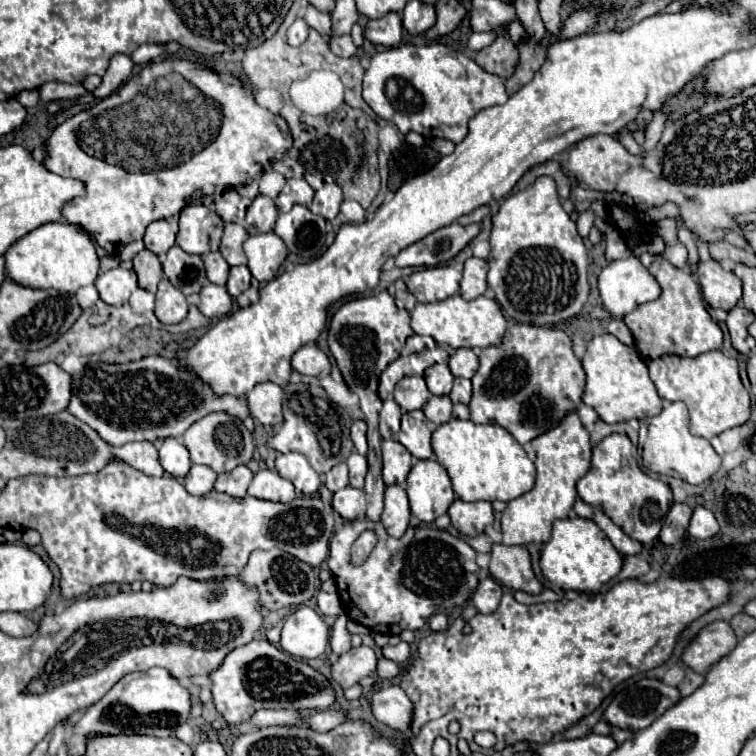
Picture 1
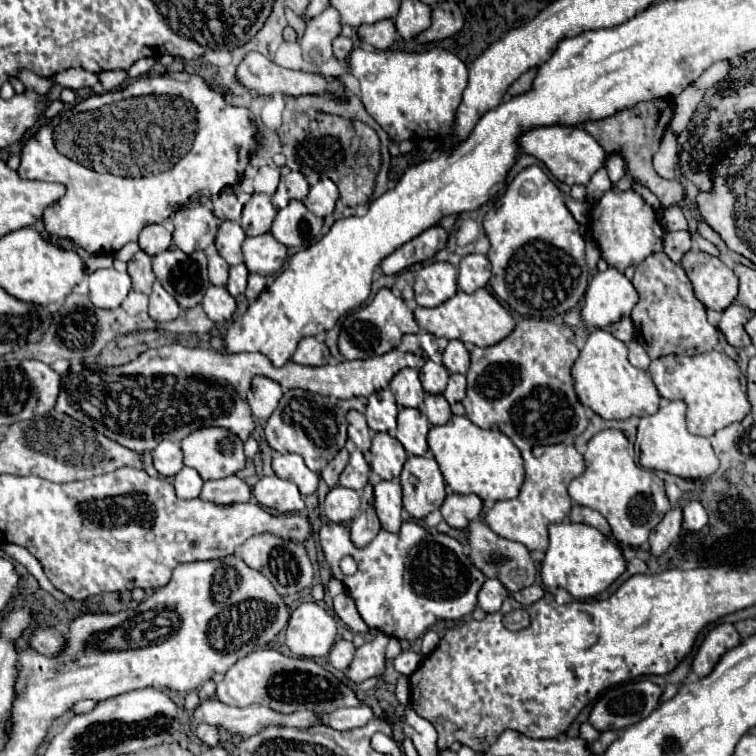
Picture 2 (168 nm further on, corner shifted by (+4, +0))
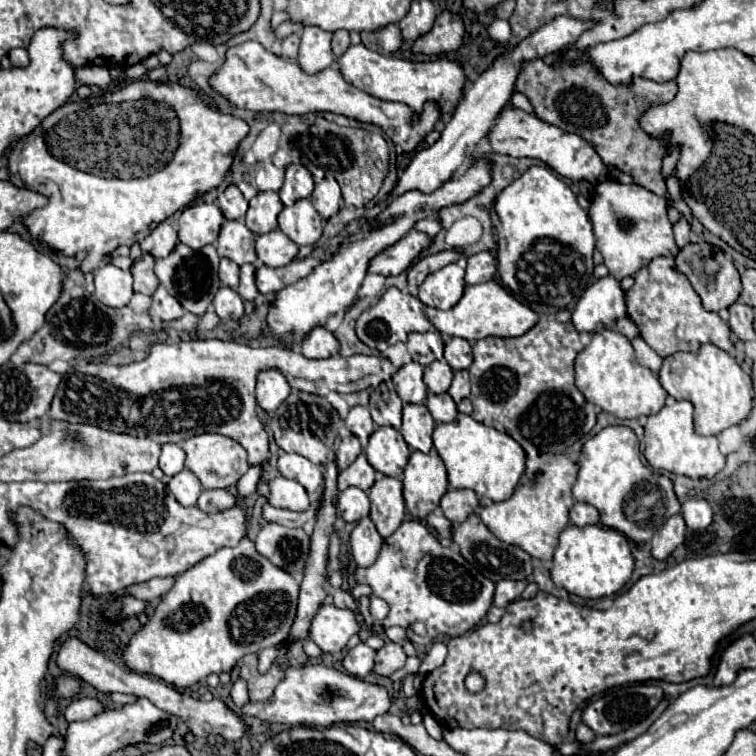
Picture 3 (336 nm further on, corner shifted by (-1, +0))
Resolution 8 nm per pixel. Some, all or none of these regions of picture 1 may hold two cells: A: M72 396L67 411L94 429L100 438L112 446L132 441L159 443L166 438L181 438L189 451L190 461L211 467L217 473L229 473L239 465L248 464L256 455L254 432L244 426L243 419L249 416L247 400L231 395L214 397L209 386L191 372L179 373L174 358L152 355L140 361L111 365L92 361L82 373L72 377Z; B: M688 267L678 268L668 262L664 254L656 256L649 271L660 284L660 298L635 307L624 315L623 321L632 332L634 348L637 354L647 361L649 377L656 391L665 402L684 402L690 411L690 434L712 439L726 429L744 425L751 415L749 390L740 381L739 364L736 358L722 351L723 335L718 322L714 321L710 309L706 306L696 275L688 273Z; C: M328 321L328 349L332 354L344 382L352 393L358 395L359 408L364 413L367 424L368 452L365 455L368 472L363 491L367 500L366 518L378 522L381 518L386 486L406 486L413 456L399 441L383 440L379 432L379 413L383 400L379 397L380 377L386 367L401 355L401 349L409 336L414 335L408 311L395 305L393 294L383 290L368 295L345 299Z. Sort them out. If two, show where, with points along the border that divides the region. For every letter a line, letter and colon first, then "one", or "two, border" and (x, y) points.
A: two, border (242, 419), (225, 410), (212, 411), (196, 420), (182, 434), (181, 438)
B: two, border (721, 349), (708, 350), (692, 357), (663, 354), (658, 358), (647, 361)
C: two, border (383, 440), (380, 444), (381, 472), (382, 480), (387, 485)

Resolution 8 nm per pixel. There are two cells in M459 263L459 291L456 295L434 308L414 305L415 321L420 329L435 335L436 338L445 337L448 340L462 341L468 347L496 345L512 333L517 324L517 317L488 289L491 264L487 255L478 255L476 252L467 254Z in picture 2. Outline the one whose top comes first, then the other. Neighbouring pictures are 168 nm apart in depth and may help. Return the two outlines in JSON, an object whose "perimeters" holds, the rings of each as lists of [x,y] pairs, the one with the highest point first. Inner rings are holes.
{"perimeters":[[[[476,252],[467,254],[459,262],[458,287],[464,293],[474,293],[481,288],[488,288],[491,277],[491,264],[487,255]]],[[[481,288],[474,293],[457,291],[451,299],[434,308],[414,305],[415,321],[420,329],[425,330],[436,338],[462,341],[468,347],[488,347],[496,345],[512,333],[517,324],[517,317],[502,304],[501,300],[488,288]]]]}

